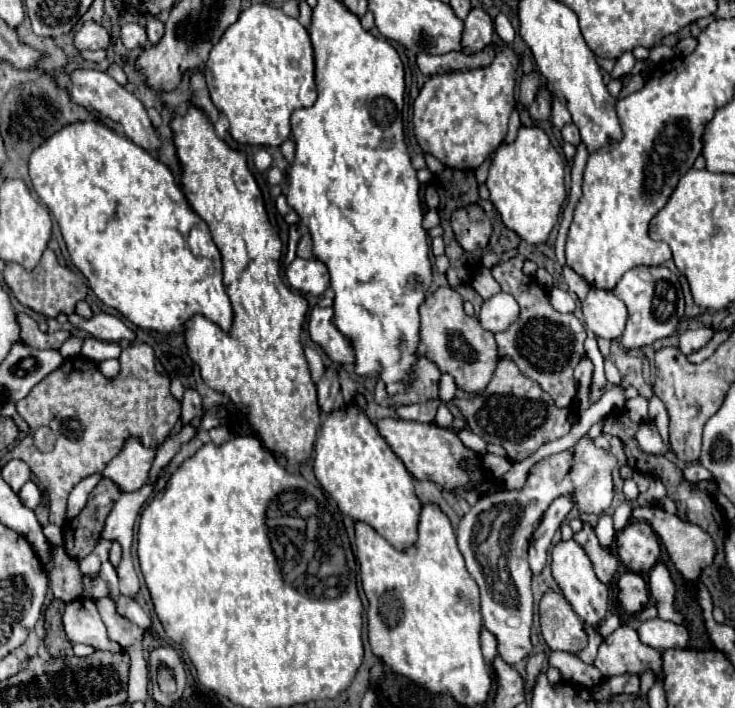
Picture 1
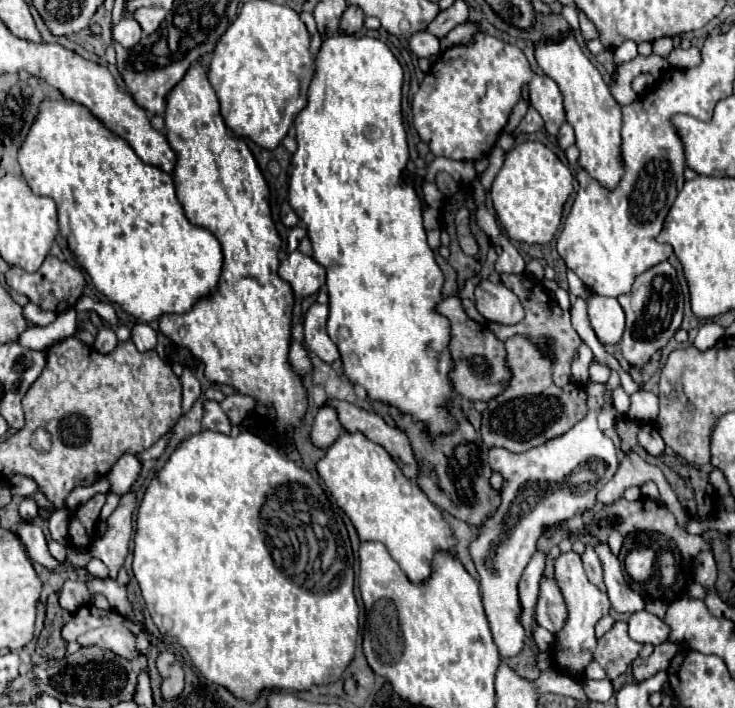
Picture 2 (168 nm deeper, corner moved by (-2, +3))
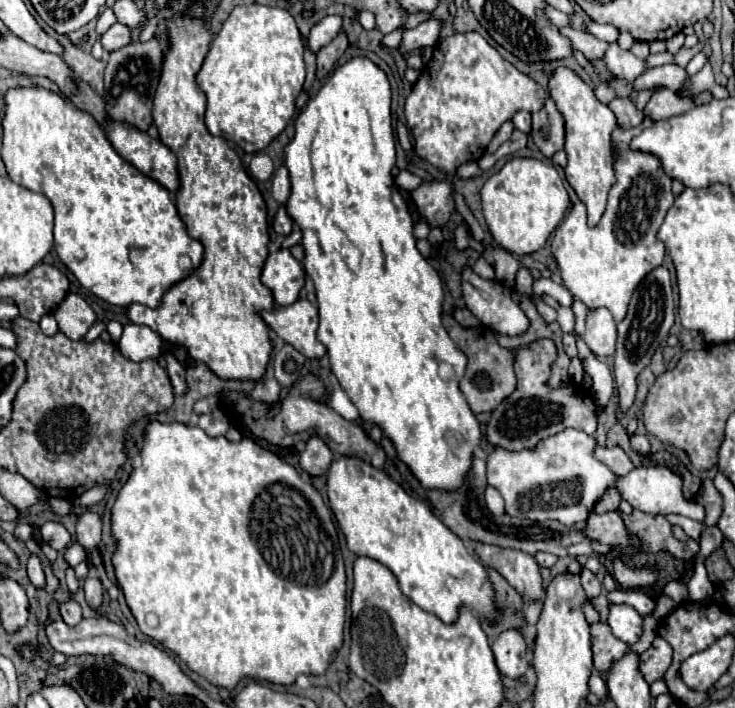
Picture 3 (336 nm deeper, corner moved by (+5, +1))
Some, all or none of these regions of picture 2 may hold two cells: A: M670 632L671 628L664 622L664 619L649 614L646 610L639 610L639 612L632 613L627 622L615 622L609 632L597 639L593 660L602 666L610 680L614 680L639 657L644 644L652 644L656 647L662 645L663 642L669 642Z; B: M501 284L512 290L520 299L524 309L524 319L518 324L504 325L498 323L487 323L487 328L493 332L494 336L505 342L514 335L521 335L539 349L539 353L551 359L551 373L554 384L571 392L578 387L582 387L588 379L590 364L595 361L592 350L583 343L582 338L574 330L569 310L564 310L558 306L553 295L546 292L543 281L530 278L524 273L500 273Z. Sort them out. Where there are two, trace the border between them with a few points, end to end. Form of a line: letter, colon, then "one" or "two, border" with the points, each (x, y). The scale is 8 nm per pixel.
A: two, border (627, 622), (628, 634), (643, 644)
B: two, border (582, 342), (577, 347), (577, 351), (570, 362), (570, 372), (578, 386)

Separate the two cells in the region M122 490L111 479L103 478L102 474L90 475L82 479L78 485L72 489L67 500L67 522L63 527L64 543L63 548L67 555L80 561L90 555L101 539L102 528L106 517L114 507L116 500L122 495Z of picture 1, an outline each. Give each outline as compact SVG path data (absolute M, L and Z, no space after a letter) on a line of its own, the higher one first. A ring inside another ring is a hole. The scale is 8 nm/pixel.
M94 474L82 479L78 485L75 485L67 500L67 520L74 519L74 517L77 517L77 515L80 514L80 511L86 506L92 489L94 489L97 483L102 479L102 474Z
M107 478L92 489L84 509L74 519L67 520L63 527L63 548L69 557L80 561L94 551L98 539L101 539L106 517L122 492L114 481Z

